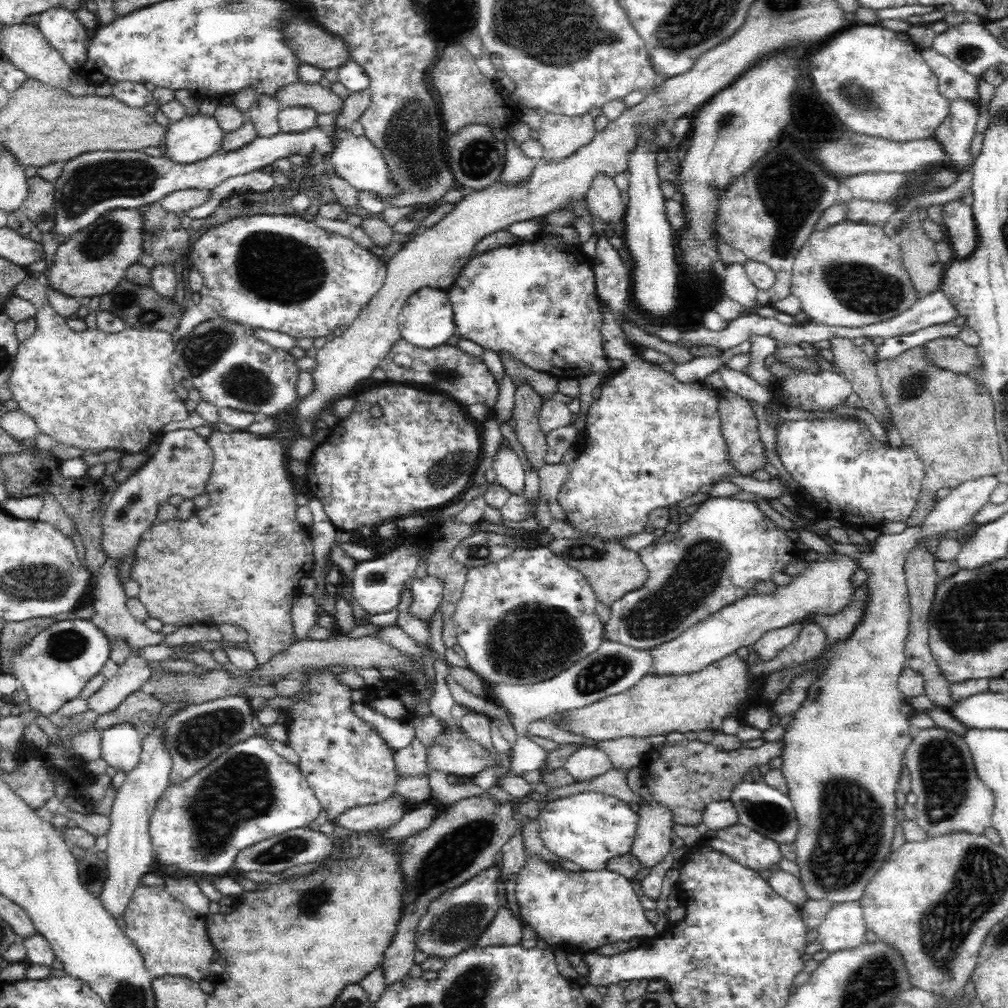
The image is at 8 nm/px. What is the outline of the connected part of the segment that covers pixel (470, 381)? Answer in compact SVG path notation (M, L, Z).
M401 338L388 356L380 361L379 367L385 372L386 378L394 380L394 383L444 395L462 408L481 404L487 410L487 418L495 418L493 411L498 402L499 386L494 373L482 357L473 356L454 343L425 350L418 349Z

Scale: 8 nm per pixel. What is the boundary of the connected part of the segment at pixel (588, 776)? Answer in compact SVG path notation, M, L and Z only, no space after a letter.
M586 745L569 755L562 766L574 777L574 782L591 780L613 767L607 752Z

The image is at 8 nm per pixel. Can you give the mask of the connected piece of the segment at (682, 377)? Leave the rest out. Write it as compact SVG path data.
M746 340L730 350L722 352L722 354L714 357L699 357L688 362L676 363L676 367L670 373L682 384L694 384L704 381L706 376L719 370L728 360L734 356L750 352L750 341Z

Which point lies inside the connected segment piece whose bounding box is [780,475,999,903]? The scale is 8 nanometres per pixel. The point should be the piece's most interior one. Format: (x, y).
(842, 758)

